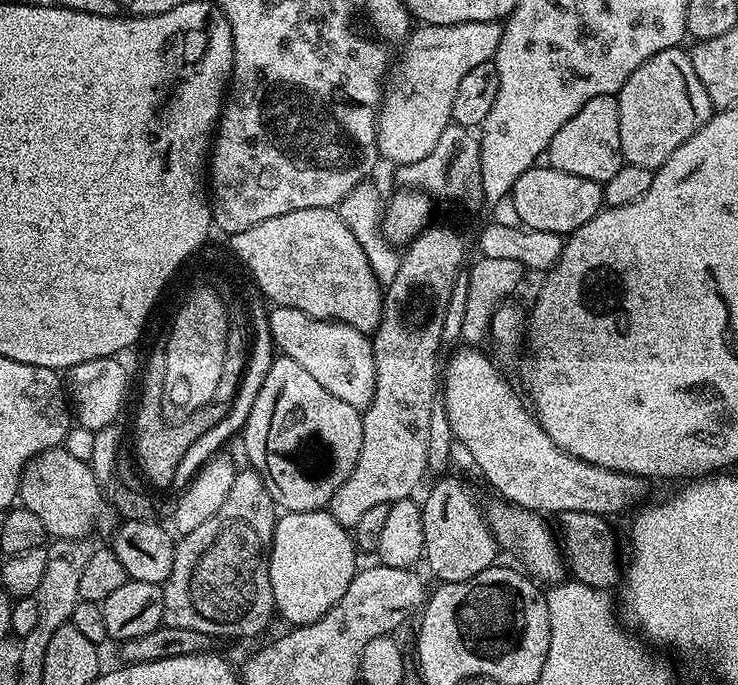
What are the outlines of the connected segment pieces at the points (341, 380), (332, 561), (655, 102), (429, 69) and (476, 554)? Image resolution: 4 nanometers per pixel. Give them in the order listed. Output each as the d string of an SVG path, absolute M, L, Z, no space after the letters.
M273 307L268 313L268 325L273 345L289 356L302 370L307 370L321 386L326 386L334 398L350 402L350 406L365 409L376 389L376 367L372 341L363 332L336 320L316 320L297 308Z
M331 511L319 512L284 512L274 526L272 549L268 555L270 570L270 586L272 587L272 603L278 616L288 623L288 626L299 626L318 622L346 594L346 586L356 576L358 571L358 549L350 535L349 529L341 526L332 517Z
M680 46L654 54L642 62L642 66L638 66L630 78L626 78L618 93L618 134L622 138L624 163L646 166L653 170L660 168L662 162L666 162L666 158L670 158L670 154L674 154L674 150L686 142L686 138L703 128L712 115L712 103L702 82L698 82L698 74L694 74L691 55Z
M494 20L461 24L424 24L417 27L403 45L398 59L391 65L390 75L382 92L380 110L376 117L377 153L383 159L385 156L386 159L393 160L393 165L396 166L419 162L426 154L430 154L442 132L448 124L453 123L454 93L462 83L462 78L466 78L467 72L474 70L474 66L487 64L495 57L503 33L503 27Z
M445 475L428 492L428 497L422 500L420 513L422 514L422 530L424 531L423 563L437 576L437 581L449 584L450 582L466 582L466 578L474 578L474 574L482 574L482 570L493 567L497 563L496 552L498 545L492 537L492 530L482 508L468 497L468 492L452 477Z

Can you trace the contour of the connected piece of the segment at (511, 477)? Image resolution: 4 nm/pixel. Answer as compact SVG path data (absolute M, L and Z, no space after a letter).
M457 347L452 357L448 360L448 369L442 372L442 407L446 410L446 418L450 418L450 426L452 427L452 435L455 443L460 444L468 451L470 459L476 463L478 471L484 475L484 480L497 492L497 497L503 498L507 503L515 504L518 508L525 508L531 512L539 512L541 514L559 514L562 512L594 512L598 516L609 517L610 512L620 512L623 508L628 508L640 495L644 492L645 481L638 476L631 476L628 472L615 472L609 468L599 468L585 460L579 460L577 456L572 456L569 452L563 452L554 441L546 434L546 430L542 430L542 426L536 421L535 415L526 407L525 401L519 400L515 392L508 386L507 382L500 377L498 369L492 365L492 360L484 352L479 352L476 348L460 348Z

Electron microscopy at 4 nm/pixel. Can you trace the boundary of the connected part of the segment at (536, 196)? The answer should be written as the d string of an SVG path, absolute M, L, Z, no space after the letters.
M551 166L543 167L526 170L526 174L514 182L510 203L517 218L521 220L517 221L525 229L558 234L564 238L602 211L605 207L604 186L590 178L578 178L578 174L566 174Z

